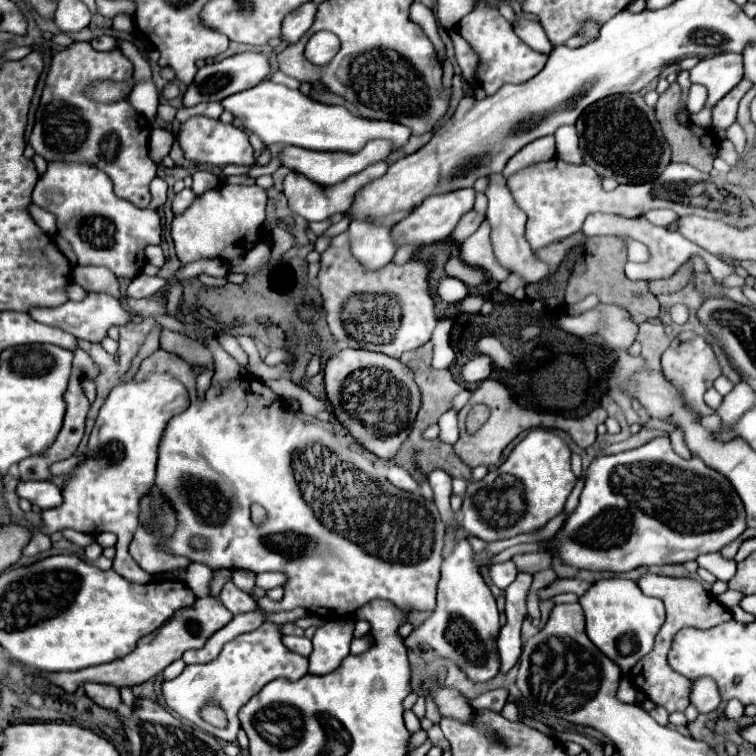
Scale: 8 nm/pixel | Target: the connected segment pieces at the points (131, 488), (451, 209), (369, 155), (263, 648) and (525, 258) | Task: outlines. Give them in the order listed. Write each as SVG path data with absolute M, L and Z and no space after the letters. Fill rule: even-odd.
M154 372L144 380L124 380L112 388L98 412L88 440L86 458L62 488L64 504L52 510L42 510L44 526L40 532L54 534L64 528L94 536L100 532L114 532L118 536L116 558L126 560L126 566L112 566L112 570L136 584L152 581L152 575L142 570L130 556L128 544L138 524L138 502L154 484L158 444L162 440L164 428L168 420L184 412L188 404L188 390L170 372Z
M464 188L464 190L454 190L454 192L448 192L448 194L438 194L438 196L430 196L426 198L408 218L404 218L402 222L398 222L394 228L392 228L392 238L396 240L396 246L402 248L402 246L426 246L426 244L436 244L436 242L442 242L446 240L454 226L458 224L460 216L470 212L472 206L474 206L474 196L476 196L476 190L472 188Z
M372 140L368 142L360 152L356 154L346 154L346 152L312 152L312 150L304 150L304 148L296 148L296 146L290 146L290 144L270 144L266 146L266 150L270 152L272 158L280 158L280 164L298 172L298 174L304 174L306 178L322 184L322 186L332 186L360 170L364 170L368 164L374 164L378 160L384 160L388 154L390 154L390 144L386 140Z
M264 622L260 628L256 628L254 632L246 632L240 634L238 638L230 640L220 656L212 662L206 664L194 664L194 666L186 666L184 672L168 682L162 682L162 696L166 700L166 706L172 708L176 714L180 714L182 718L194 722L198 728L206 730L208 734L222 738L226 742L234 742L236 734L240 730L240 720L238 720L238 710L270 680L276 678L288 678L288 680L298 680L304 674L308 674L308 660L300 654L290 652L282 642L280 642L280 632L276 624ZM208 692L216 692L216 702L224 708L226 716L228 716L228 726L224 730L214 728L206 722L202 722L202 718L196 718L196 712L200 710L200 706L208 700Z
M492 174L490 176L490 186L488 186L488 222L490 222L490 242L492 242L492 250L496 260L508 268L512 274L520 276L524 284L534 284L538 280L542 280L548 272L548 266L540 260L534 258L526 238L524 238L524 224L526 224L526 214L516 206L508 186L506 186L506 178L502 174Z

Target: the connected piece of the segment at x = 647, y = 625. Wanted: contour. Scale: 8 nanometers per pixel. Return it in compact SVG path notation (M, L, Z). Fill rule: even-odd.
M608 578L598 580L590 586L590 590L580 596L578 604L586 616L586 634L596 644L600 652L604 652L610 660L614 660L622 672L628 672L642 656L652 650L654 636L664 622L664 604L660 598L646 596L634 580L628 578Z

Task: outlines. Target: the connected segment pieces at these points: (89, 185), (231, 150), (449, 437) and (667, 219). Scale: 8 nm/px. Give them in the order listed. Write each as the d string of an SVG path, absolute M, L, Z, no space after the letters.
M50 162L32 192L32 202L56 216L58 234L72 246L78 266L104 266L104 268L112 270L116 278L132 280L134 276L138 276L138 272L146 264L142 250L148 244L160 244L160 240L162 240L160 238L162 228L160 228L160 216L158 216L157 208L167 200L168 185L163 179L155 177L149 187L152 195L150 205L148 208L136 208L128 200L122 200L114 194L112 180L108 180L108 176L104 172L100 172L96 166L80 164L80 162L76 162L76 164L64 164L64 162L52 164Z
M192 116L186 122L180 124L178 130L178 144L184 152L184 158L194 162L196 166L250 166L254 164L252 156L252 146L248 142L248 134L234 126L234 124L224 124L222 120L212 120L208 116Z
M447 411L438 420L439 439L454 445L459 438L457 411Z
M650 210L644 214L644 218L654 226L670 226L672 220L678 220L676 212L670 212L670 210Z

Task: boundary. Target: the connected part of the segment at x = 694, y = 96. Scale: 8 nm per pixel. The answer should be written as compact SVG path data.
M692 84L688 94L688 112L698 112L706 102L706 88Z

